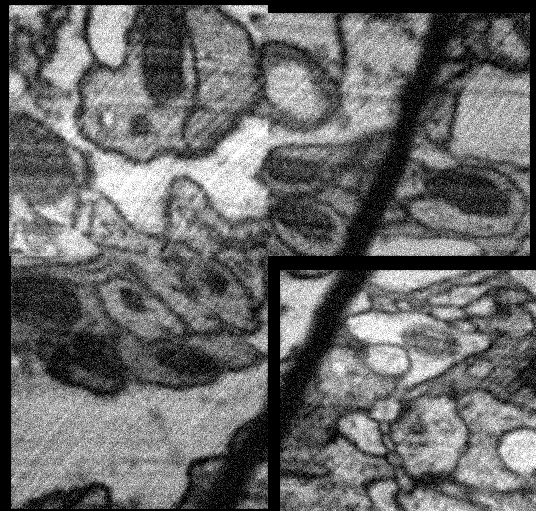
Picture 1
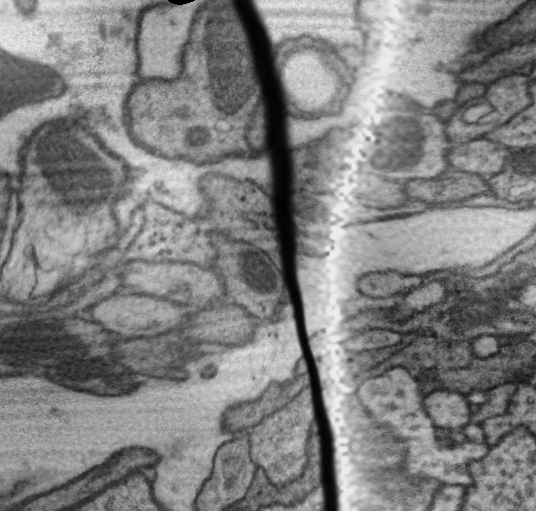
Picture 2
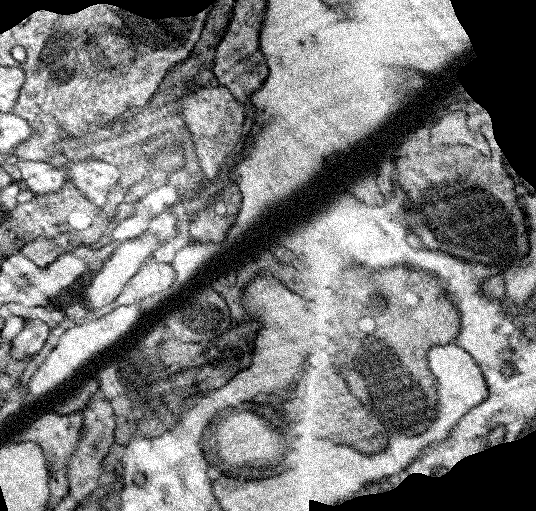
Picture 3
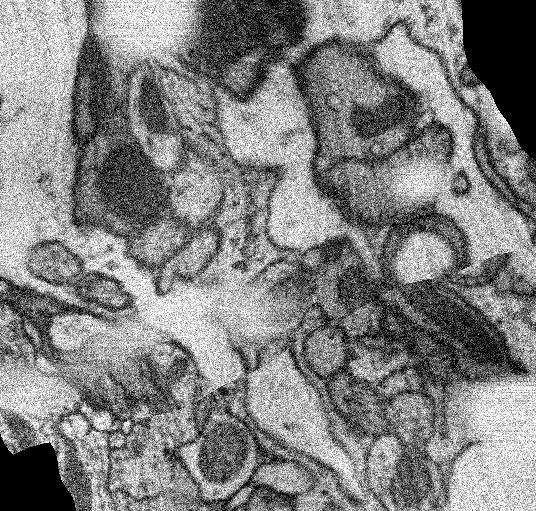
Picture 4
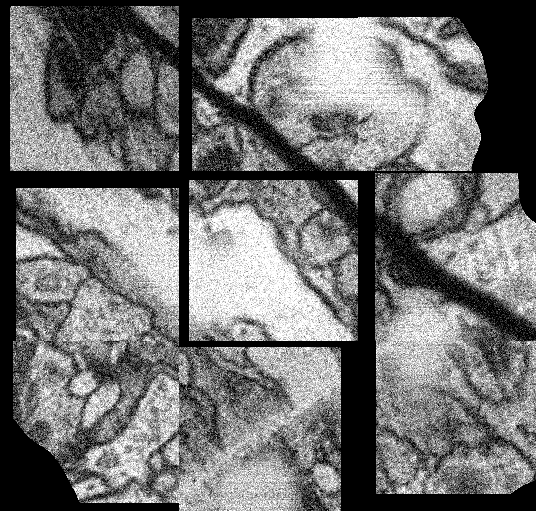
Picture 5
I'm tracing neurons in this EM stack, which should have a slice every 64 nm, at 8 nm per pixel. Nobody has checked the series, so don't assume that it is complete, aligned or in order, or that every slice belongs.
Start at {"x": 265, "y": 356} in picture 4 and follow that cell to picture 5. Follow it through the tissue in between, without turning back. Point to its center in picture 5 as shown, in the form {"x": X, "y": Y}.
{"x": 352, "y": 268}

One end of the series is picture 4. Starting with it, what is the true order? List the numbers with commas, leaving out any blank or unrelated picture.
4, 1, 3, 2, 5

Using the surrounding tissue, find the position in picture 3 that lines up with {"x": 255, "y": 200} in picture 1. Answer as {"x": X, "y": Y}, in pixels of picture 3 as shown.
{"x": 248, "y": 302}

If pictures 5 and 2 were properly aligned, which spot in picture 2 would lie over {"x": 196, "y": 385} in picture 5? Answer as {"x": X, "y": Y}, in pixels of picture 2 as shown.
{"x": 402, "y": 327}

